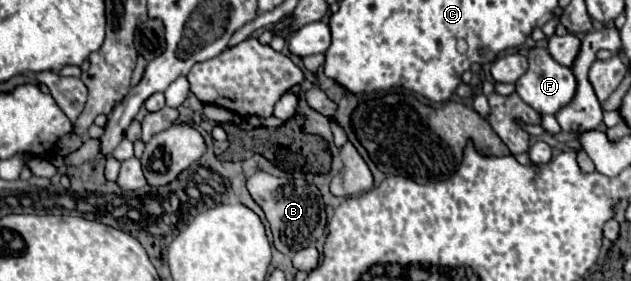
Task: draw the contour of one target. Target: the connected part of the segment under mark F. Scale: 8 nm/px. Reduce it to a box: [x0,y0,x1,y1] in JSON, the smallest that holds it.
[516,47,576,115]

